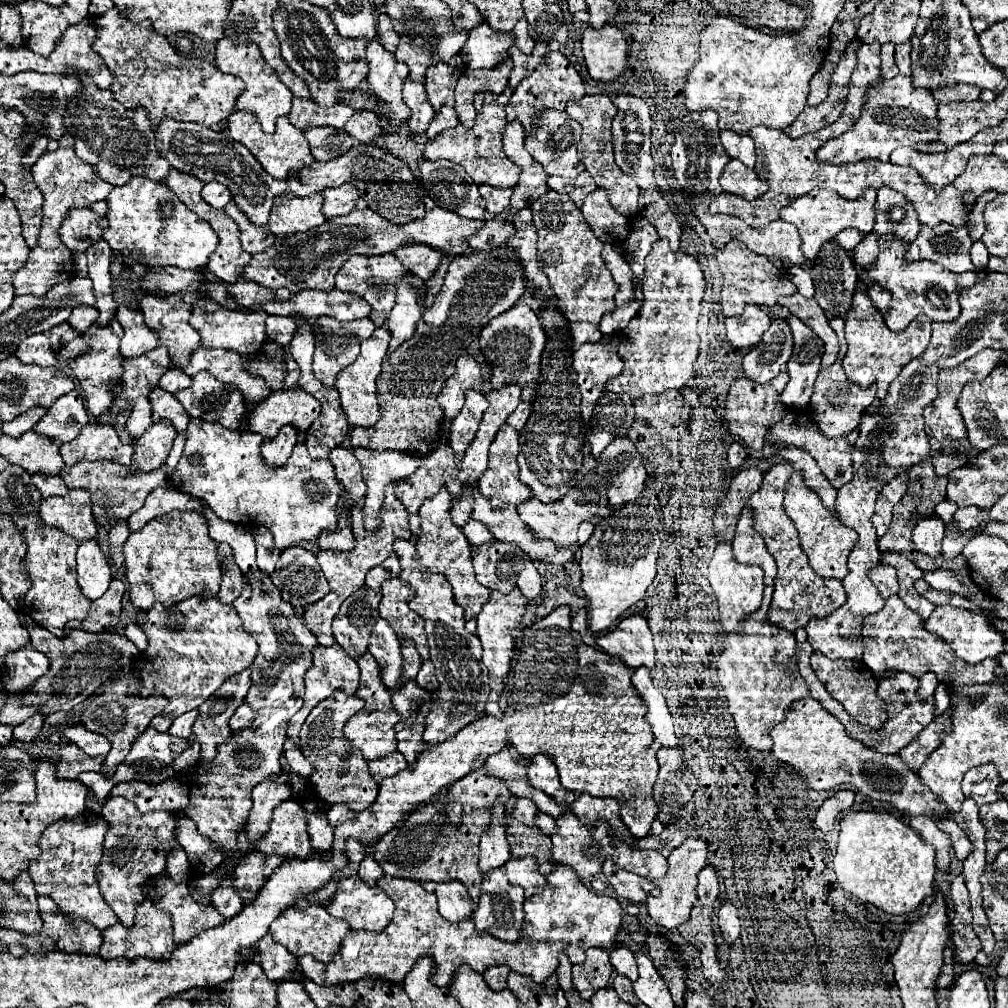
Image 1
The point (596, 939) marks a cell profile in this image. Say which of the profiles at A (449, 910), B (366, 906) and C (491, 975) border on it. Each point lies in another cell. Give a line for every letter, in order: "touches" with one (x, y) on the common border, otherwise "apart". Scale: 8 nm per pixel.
A: touches (445, 917)
B: touches (388, 922)
C: touches (498, 965)

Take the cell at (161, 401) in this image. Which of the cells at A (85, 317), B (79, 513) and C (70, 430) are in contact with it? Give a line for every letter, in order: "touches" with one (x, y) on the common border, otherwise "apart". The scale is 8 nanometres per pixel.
A: apart
B: apart
C: apart

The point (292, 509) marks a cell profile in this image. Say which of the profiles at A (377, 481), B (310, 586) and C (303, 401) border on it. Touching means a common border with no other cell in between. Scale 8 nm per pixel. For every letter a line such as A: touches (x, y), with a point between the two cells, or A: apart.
A: apart
B: touches (289, 546)
C: touches (255, 432)

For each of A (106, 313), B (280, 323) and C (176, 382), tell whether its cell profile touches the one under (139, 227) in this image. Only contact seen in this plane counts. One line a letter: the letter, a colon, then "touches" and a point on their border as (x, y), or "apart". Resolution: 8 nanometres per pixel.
A: touches (108, 244)
B: apart
C: apart

